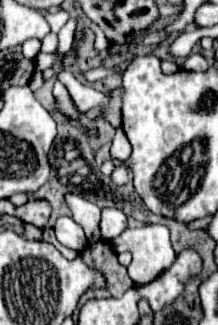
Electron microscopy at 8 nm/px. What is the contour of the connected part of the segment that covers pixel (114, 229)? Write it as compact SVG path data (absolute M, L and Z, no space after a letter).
M102 209L100 229L102 229L102 237L106 241L118 237L124 229L126 229L128 221L126 215L122 213L122 209Z

